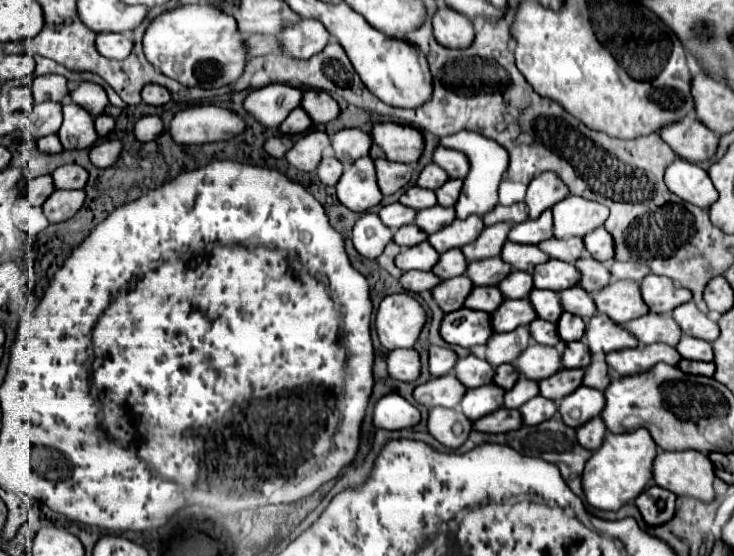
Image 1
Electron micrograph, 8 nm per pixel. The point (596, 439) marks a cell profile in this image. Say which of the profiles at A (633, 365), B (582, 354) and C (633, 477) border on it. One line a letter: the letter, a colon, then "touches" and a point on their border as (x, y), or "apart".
A: apart
B: apart
C: touches (602, 442)

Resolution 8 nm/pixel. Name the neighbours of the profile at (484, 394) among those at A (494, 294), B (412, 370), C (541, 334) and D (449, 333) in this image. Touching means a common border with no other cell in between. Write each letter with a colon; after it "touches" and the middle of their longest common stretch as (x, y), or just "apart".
A: apart
B: apart
C: apart
D: apart

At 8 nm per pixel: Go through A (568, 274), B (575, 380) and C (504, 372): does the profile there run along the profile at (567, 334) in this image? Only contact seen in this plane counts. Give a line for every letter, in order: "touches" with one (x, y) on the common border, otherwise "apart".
A: apart
B: apart
C: apart

